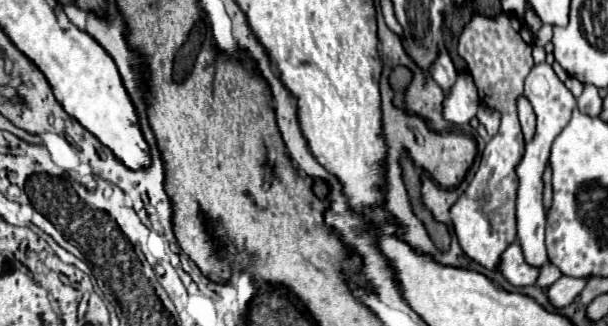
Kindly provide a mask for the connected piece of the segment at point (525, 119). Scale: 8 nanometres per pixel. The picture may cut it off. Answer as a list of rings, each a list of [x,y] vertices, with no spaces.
[[[525,95],[517,97],[517,111],[519,111],[519,121],[523,127],[525,141],[531,141],[533,133],[535,133],[535,113],[533,113],[533,107],[529,105],[529,99]]]

